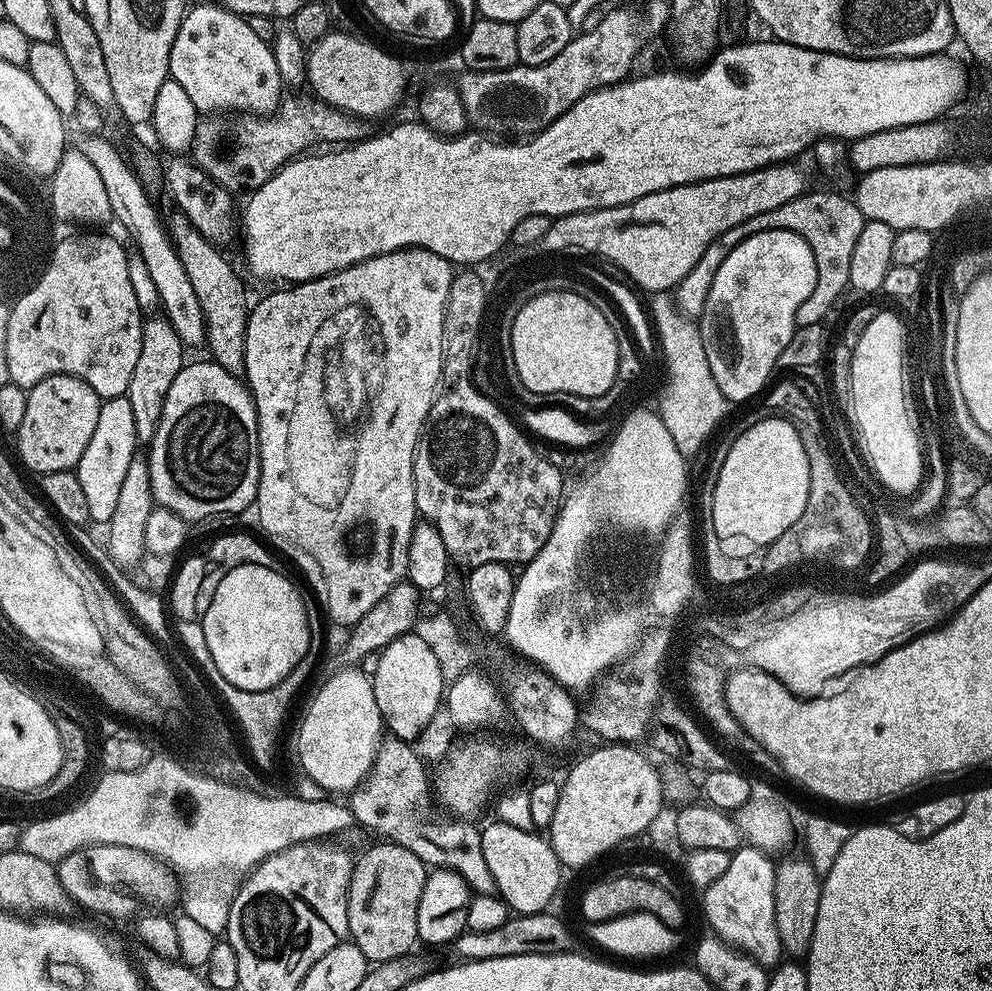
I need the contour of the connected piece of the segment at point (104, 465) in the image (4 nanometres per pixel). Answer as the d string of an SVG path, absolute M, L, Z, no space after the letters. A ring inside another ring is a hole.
M127 395L104 400L98 410L94 434L74 469L78 482L82 482L82 494L86 494L89 521L97 525L107 525L108 519L114 514L118 494L122 491L122 481L126 478L126 469L130 467L130 458L137 450L134 410L130 407Z

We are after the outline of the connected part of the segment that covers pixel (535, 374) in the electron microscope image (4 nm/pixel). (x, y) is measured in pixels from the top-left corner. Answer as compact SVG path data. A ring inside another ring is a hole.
M575 290L540 293L530 297L513 318L514 366L526 389L540 395L606 395L618 380L616 333L598 307Z

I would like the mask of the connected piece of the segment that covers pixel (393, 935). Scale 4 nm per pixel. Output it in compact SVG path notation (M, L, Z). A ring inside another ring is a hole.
M380 843L355 857L348 887L348 936L372 964L402 958L418 944L418 902L429 874L418 855L398 844Z

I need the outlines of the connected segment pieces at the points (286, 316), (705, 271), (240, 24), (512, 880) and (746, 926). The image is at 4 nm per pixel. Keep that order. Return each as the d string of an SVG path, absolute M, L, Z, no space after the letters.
M399 248L396 252L371 256L361 264L351 264L349 268L320 276L317 280L293 283L285 287L288 288L285 292L272 292L257 304L253 303L248 313L243 375L252 393L252 402L256 405L256 424L260 428L260 485L256 491L254 512L260 515L265 534L273 536L286 555L300 560L305 552L316 563L321 573L314 573L312 580L320 584L324 604L328 607L326 616L331 623L333 620L336 624L354 626L388 596L395 584L405 579L410 538L418 523L412 467L416 461L416 443L424 431L434 393L439 389L440 376L444 373L442 326L453 277L451 260L434 254L428 248Z
M805 191L804 195L778 206L778 210L758 214L754 218L726 230L726 234L722 234L717 240L710 242L710 246L706 246L706 254L702 254L702 258L698 258L698 262L694 262L694 270L690 270L690 274L686 274L686 278L682 278L682 282L676 285L674 298L685 316L699 317L701 307L706 302L706 294L710 290L710 282L714 278L718 266L722 266L726 254L730 250L734 250L734 246L738 246L746 238L754 235L755 232L781 228L806 238L806 242L814 254L816 285L810 298L806 298L806 302L802 302L800 312L796 315L796 323L799 326L819 324L825 319L823 316L831 310L832 303L843 294L844 288L846 292L849 287L850 254L854 254L854 242L858 242L858 234L862 234L864 222L864 215L858 210L855 199L848 197L847 200L846 197L838 196L834 192Z
M212 4L185 11L170 50L169 77L190 94L201 113L271 117L281 107L280 91L286 88L279 76L273 45L258 38L245 17Z
M495 823L483 825L481 842L500 899L516 914L545 911L560 888L562 873L560 859L554 854L551 843L535 831L527 832L518 830L518 826Z
M737 848L730 858L730 866L726 866L726 874L722 874L718 882L703 889L702 896L704 916L712 927L709 929L715 935L756 963L776 966L782 960L778 926L774 922L774 882L777 865L768 860L771 860L769 853L761 852L758 848Z

